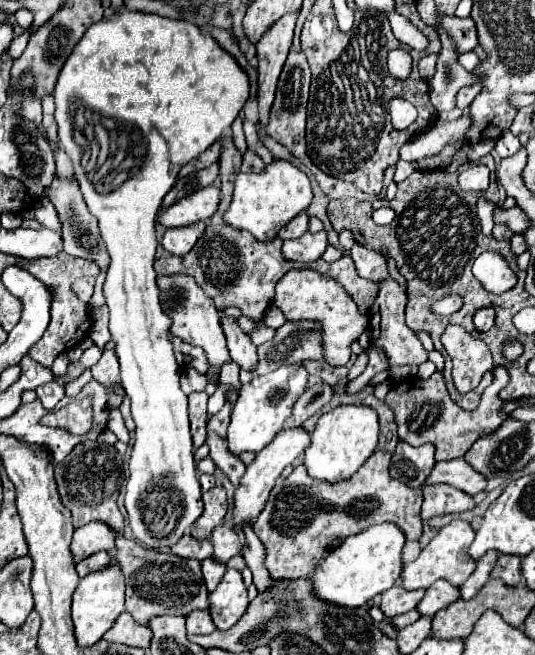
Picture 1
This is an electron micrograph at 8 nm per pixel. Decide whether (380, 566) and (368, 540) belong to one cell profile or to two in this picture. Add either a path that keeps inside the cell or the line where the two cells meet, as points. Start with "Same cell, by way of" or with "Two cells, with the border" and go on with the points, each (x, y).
Same cell, by way of (368, 560)

